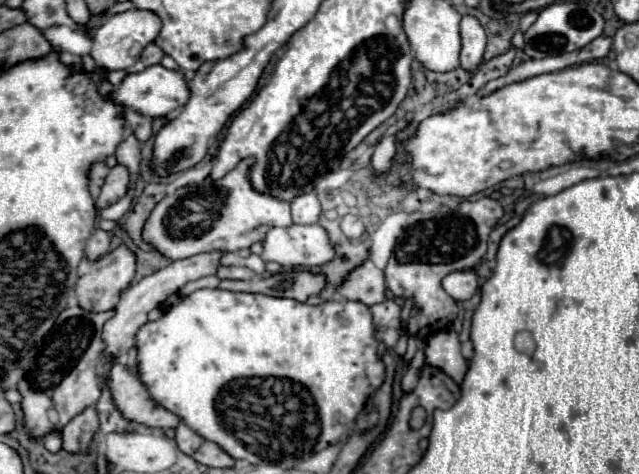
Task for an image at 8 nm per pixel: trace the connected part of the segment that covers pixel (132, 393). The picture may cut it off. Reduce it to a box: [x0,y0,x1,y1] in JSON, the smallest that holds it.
[104,363,180,429]

